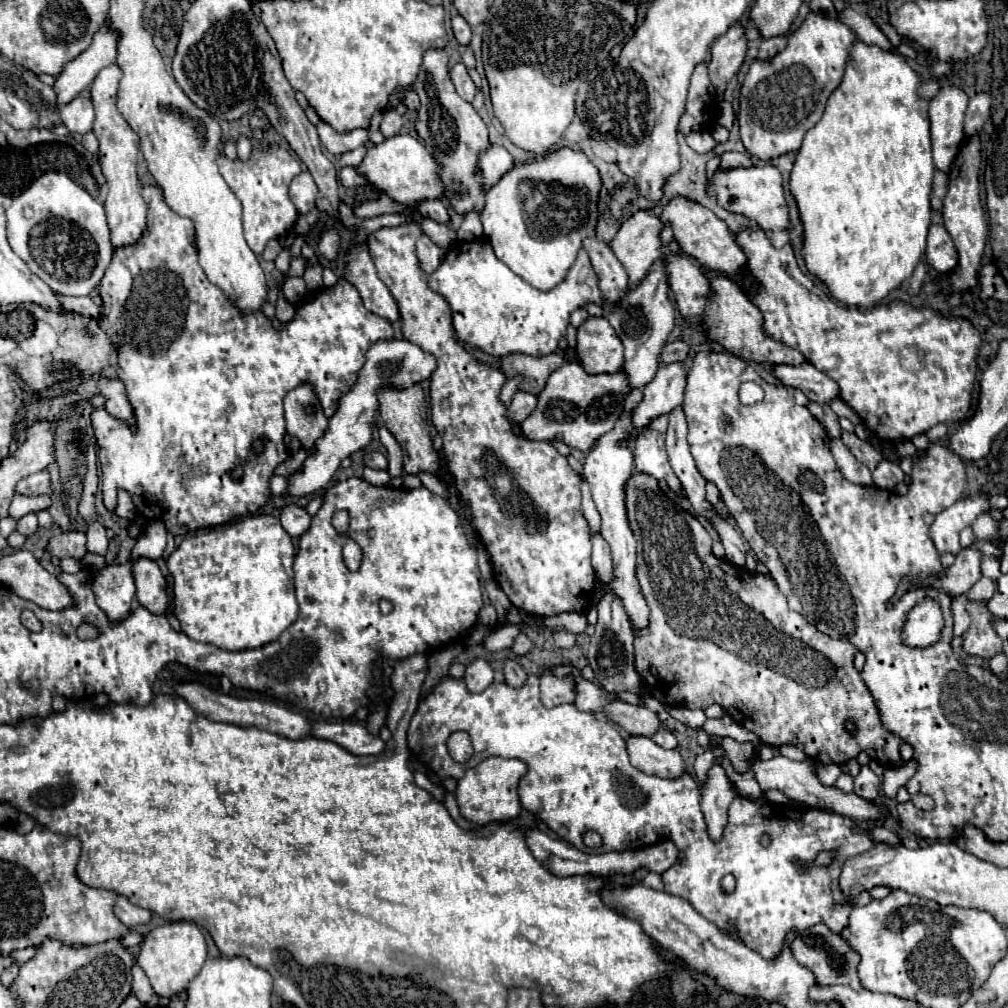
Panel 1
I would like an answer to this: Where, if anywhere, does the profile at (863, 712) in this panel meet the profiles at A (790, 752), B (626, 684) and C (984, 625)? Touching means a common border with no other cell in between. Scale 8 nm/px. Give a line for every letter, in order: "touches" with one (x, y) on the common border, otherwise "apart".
A: touches (797, 747)
B: touches (633, 663)
C: apart

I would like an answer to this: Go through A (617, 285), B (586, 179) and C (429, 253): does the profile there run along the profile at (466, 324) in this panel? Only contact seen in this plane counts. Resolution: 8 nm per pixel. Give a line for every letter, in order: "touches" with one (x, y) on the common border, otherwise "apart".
A: touches (596, 274)
B: touches (521, 276)
C: touches (438, 265)

